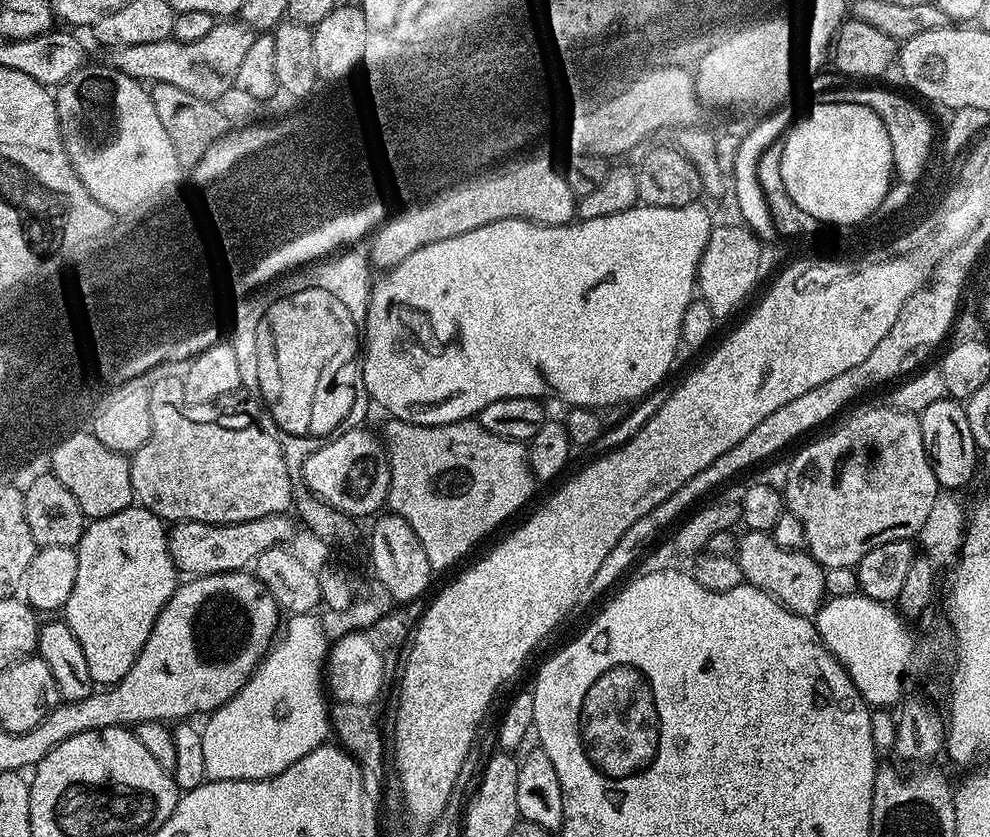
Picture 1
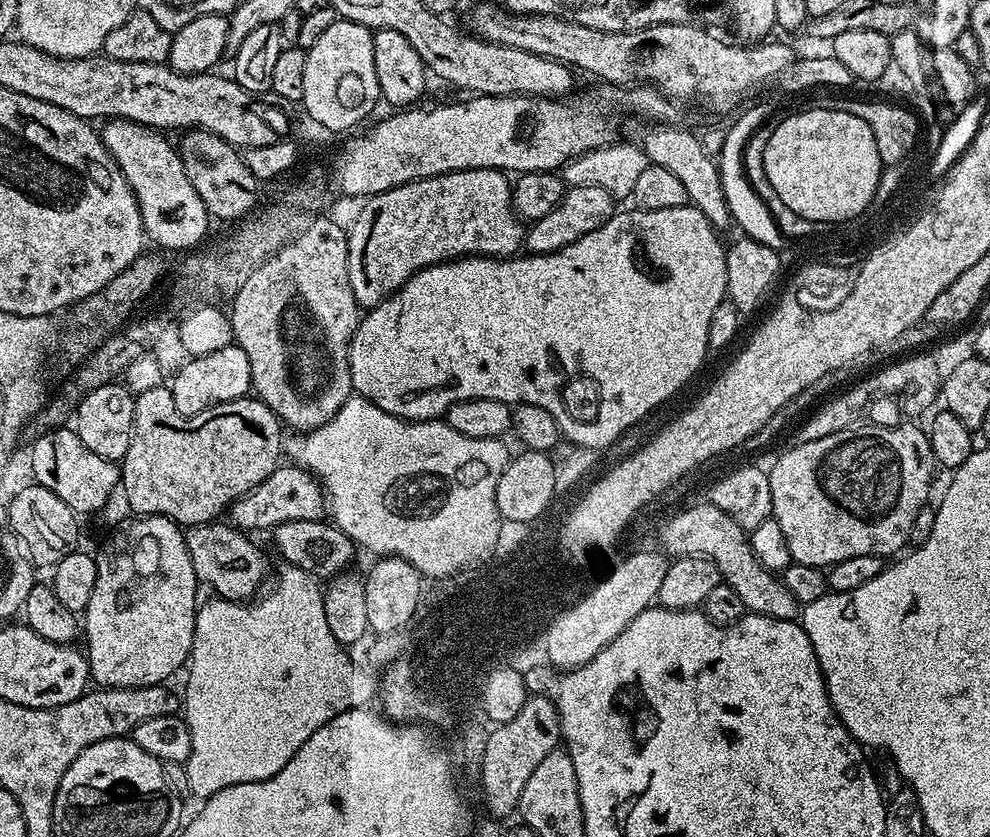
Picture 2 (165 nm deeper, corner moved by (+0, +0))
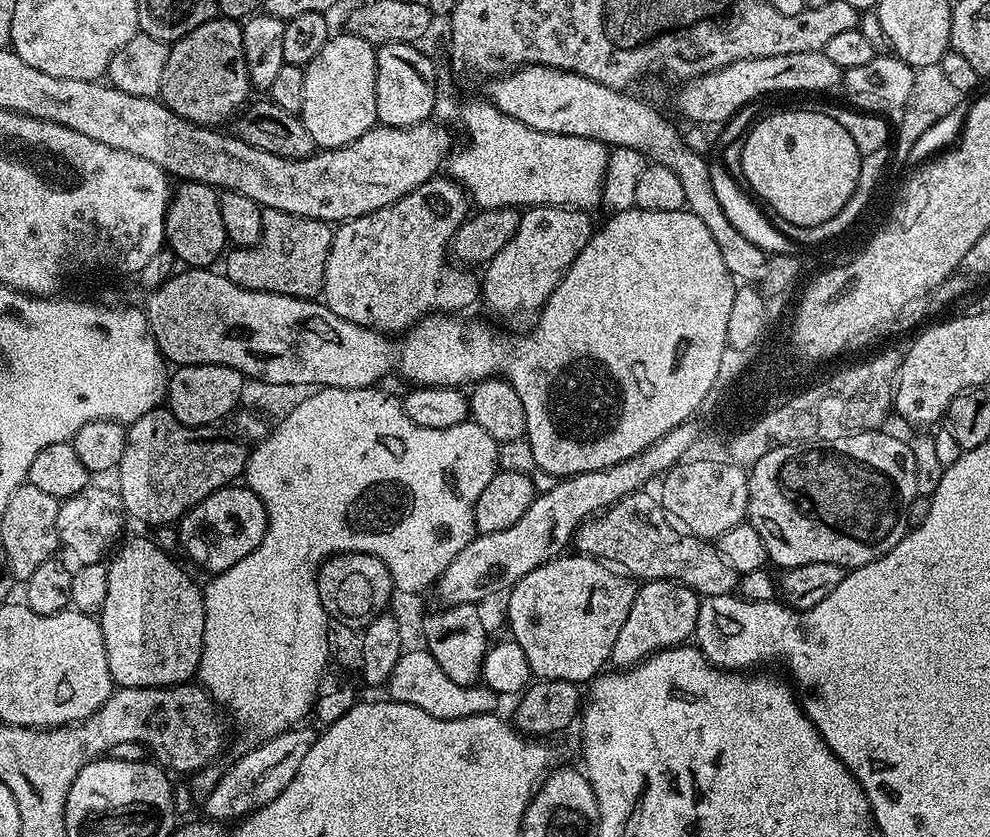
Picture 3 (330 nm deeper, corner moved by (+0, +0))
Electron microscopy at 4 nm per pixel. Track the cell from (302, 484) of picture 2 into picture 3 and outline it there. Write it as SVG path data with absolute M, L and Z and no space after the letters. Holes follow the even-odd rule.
M229 486L210 494L198 506L188 511L178 524L178 540L196 564L205 564L209 573L224 572L234 562L242 562L262 542L268 529L268 515L264 503L247 486Z

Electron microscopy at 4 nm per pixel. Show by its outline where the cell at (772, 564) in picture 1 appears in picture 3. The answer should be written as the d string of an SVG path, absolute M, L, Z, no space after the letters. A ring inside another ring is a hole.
M635 492L595 518L585 520L576 530L575 547L580 547L577 549L583 555L619 566L641 581L678 580L701 597L733 595L738 588L738 574L722 558L715 543L685 534L666 515L659 499L646 493Z

